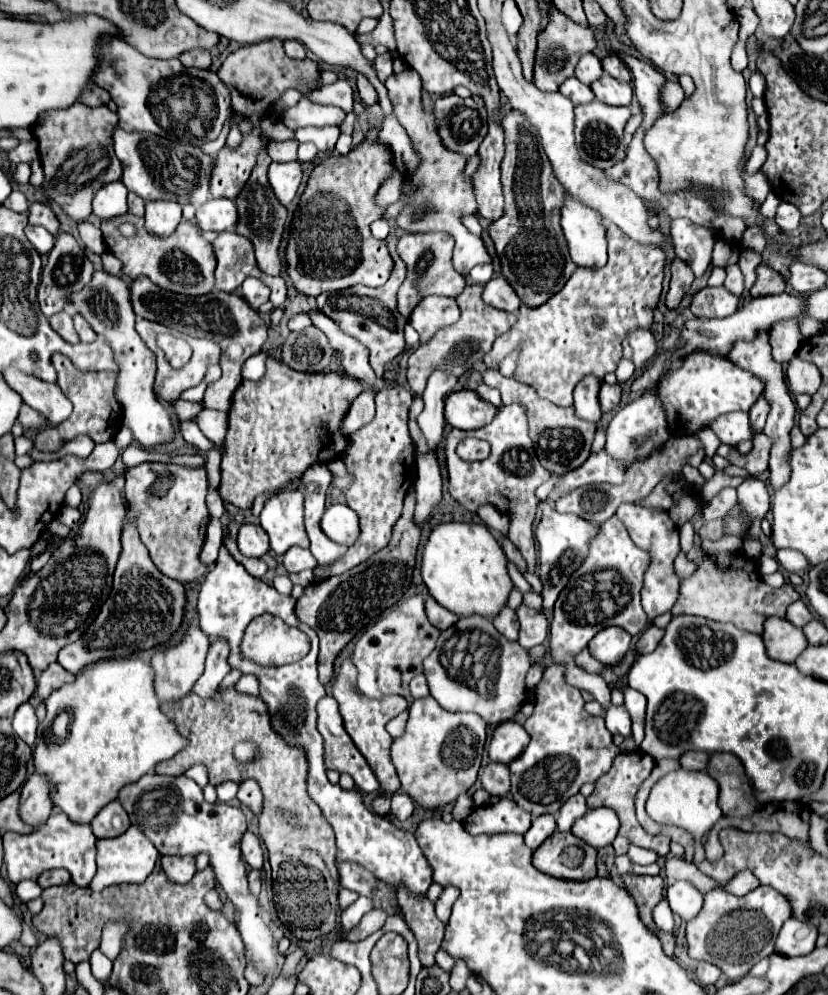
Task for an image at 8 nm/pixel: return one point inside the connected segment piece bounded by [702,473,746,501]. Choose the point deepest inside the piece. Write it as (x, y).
(712, 487)

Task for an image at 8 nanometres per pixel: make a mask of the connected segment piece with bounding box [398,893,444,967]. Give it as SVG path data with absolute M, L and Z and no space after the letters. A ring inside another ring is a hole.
M398 893L398 901L404 909L406 923L418 941L420 963L424 967L434 965L434 955L440 949L444 937L444 923L436 917L434 905L426 897L422 901L414 901L412 897L406 897L406 893Z

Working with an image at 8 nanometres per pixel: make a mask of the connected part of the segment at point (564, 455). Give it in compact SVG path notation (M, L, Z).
M486 369L486 373L482 377L484 377L486 385L496 387L500 391L504 405L518 403L518 405L522 405L526 409L528 435L530 435L530 439L534 443L534 449L536 449L536 455L538 455L540 463L550 473L558 473L558 475L568 473L568 471L580 467L588 459L590 445L592 445L592 439L594 439L594 433L596 433L596 425L590 425L588 421L578 421L578 417L574 417L572 407L564 409L564 407L552 405L550 401L538 397L538 393L532 387L504 377L498 369Z

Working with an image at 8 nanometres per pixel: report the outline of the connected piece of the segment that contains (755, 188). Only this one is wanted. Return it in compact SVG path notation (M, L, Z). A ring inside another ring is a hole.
M744 171L744 181L746 181L746 191L750 193L750 197L756 203L762 203L766 199L766 195L772 191L772 186L766 181L764 173L756 173L756 175L748 175Z

